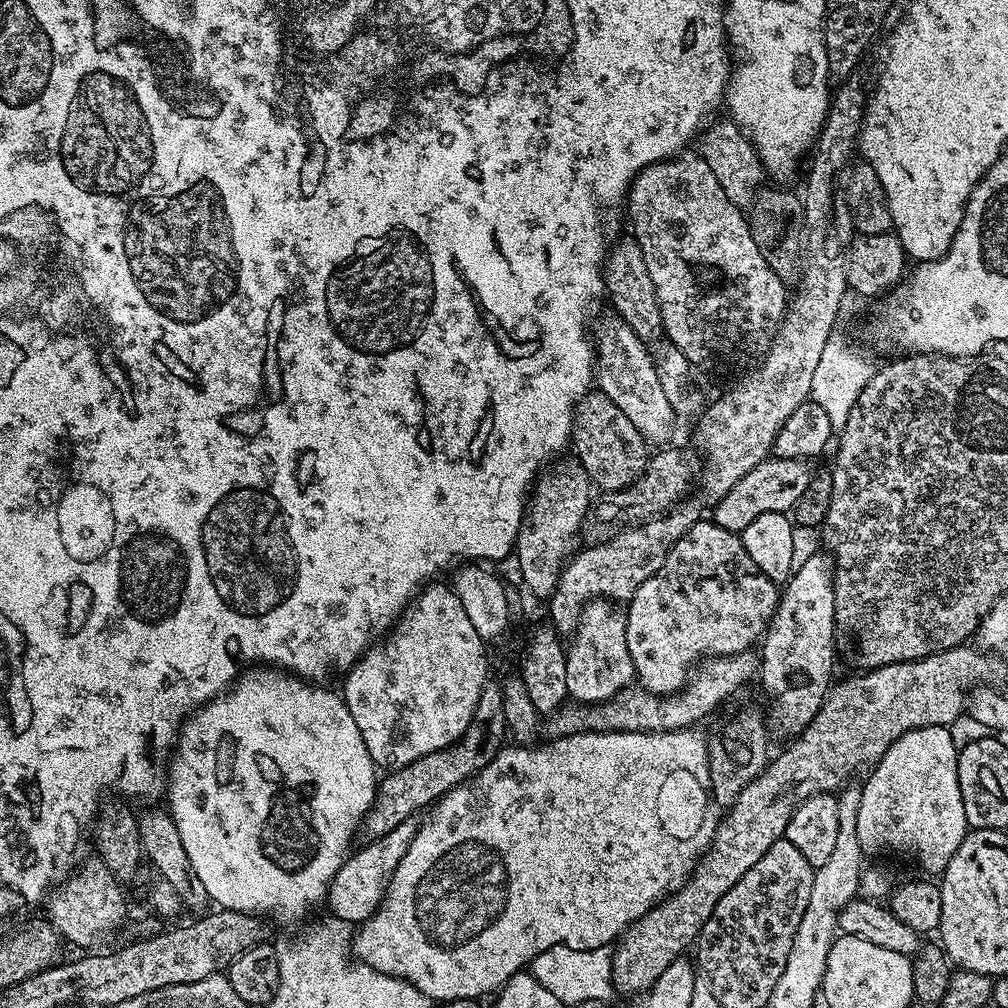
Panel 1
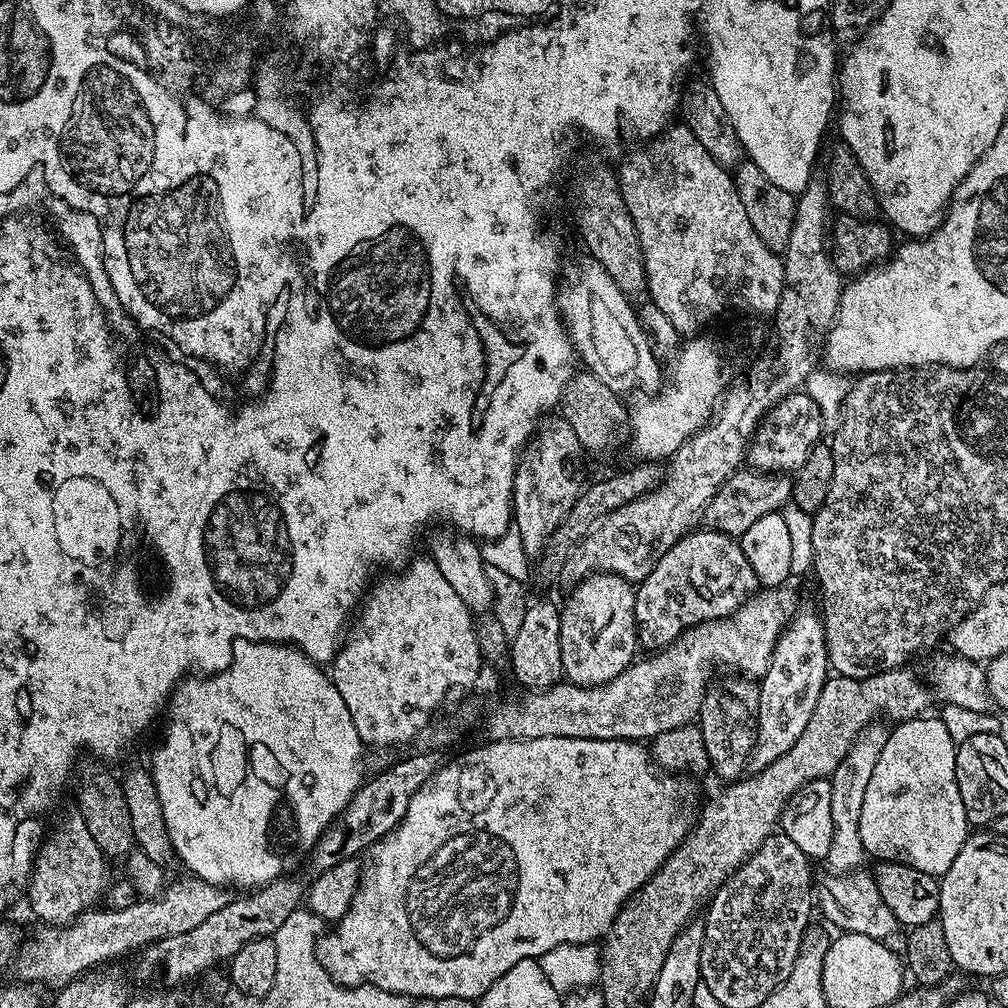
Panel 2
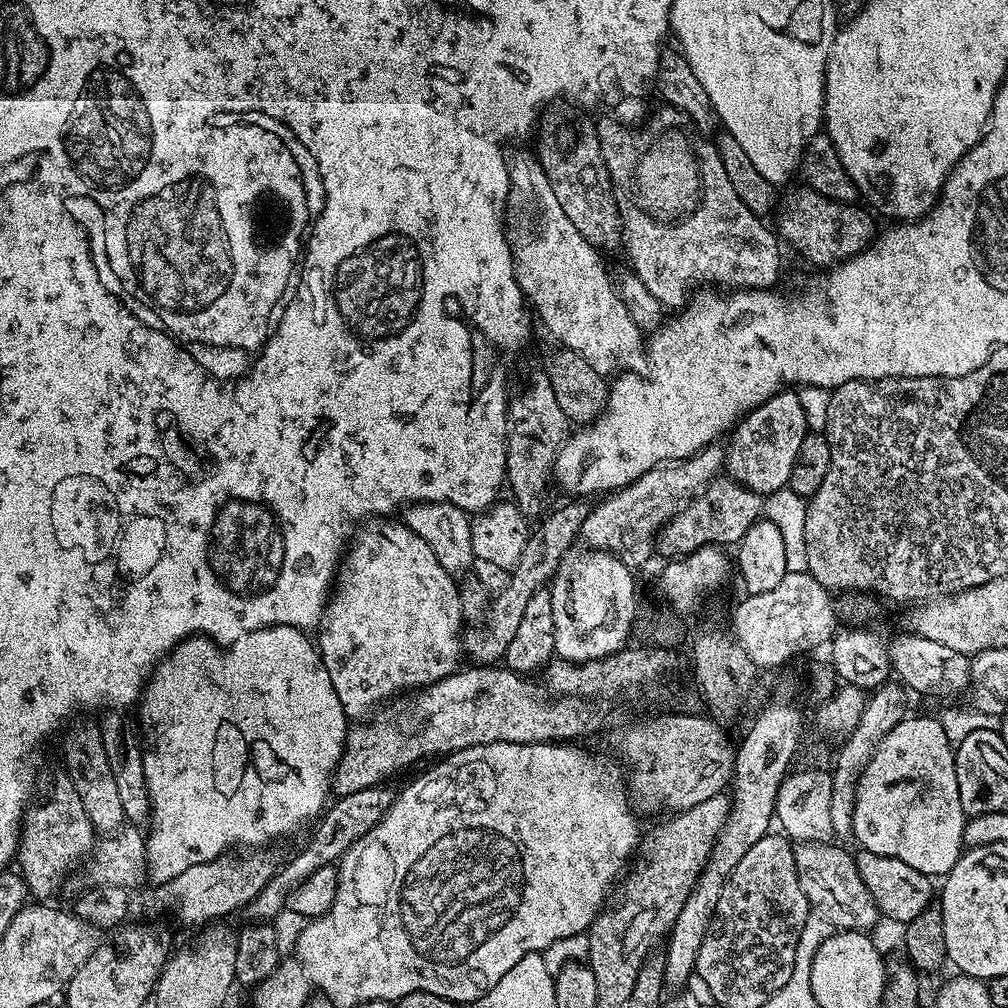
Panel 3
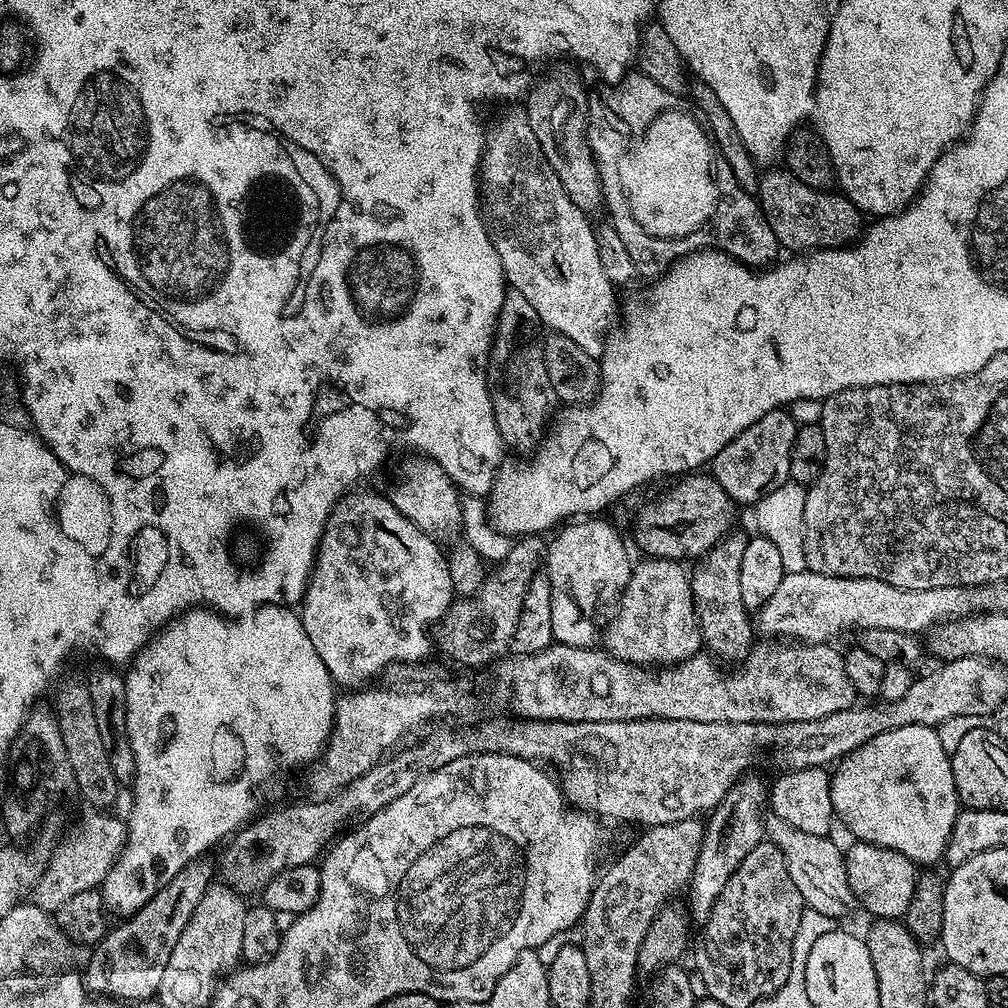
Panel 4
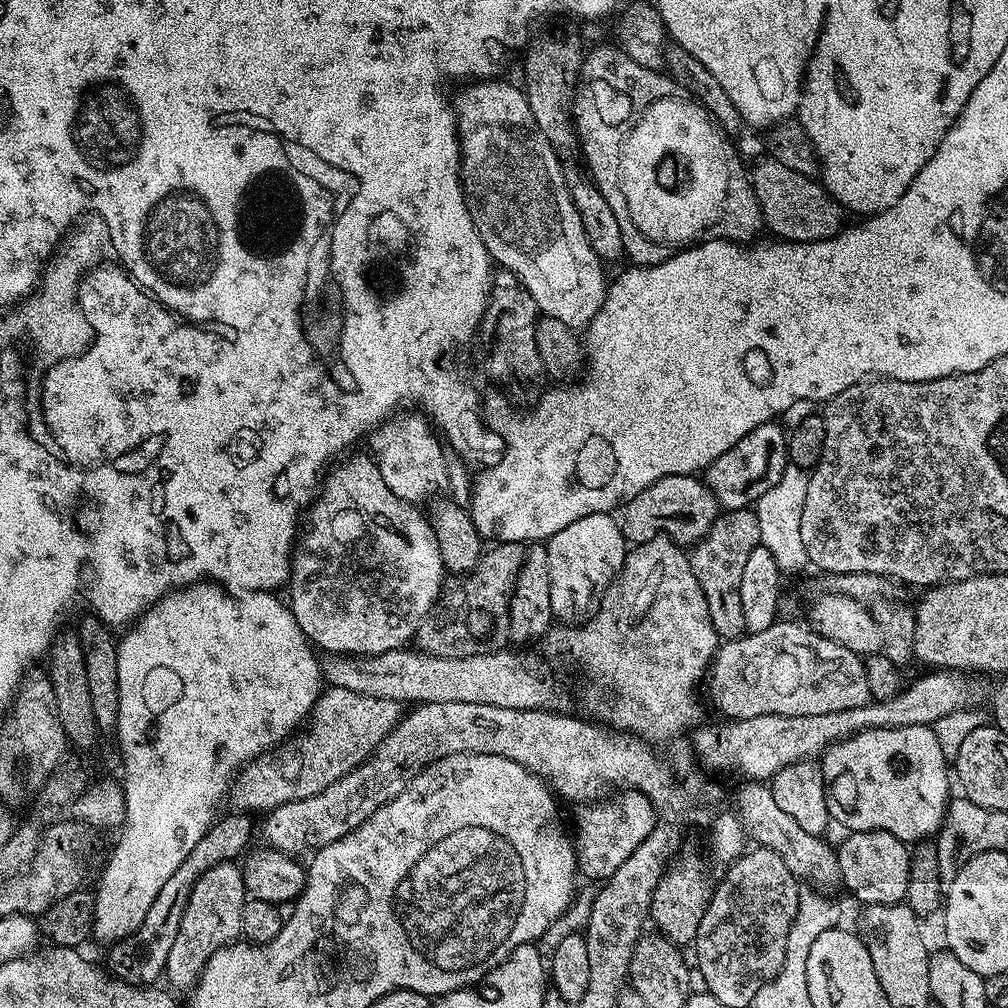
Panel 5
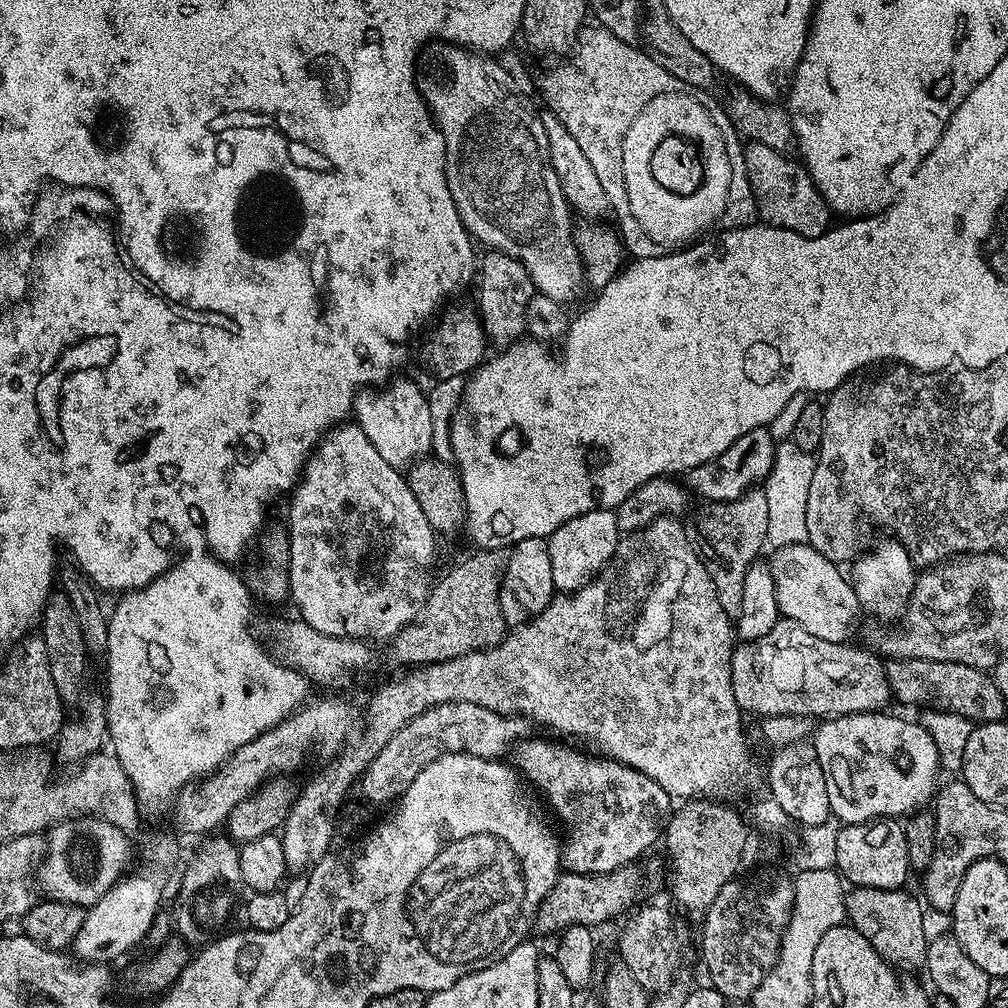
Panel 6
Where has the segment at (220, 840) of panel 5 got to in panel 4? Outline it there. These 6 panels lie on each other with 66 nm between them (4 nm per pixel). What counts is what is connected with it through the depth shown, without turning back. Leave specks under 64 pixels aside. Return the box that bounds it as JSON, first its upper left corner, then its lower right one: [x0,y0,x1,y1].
[82,858,213,1002]

